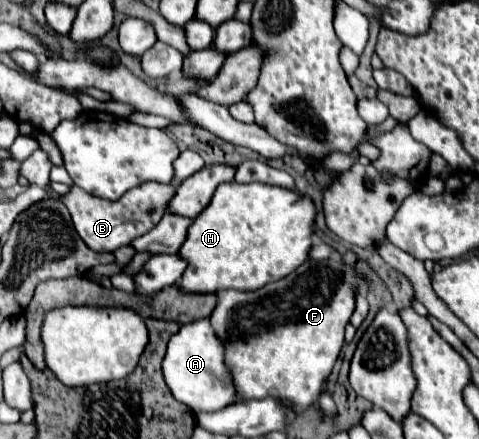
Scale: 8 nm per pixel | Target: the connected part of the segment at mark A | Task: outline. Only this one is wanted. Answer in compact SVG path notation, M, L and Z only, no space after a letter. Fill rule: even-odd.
M209 319L183 325L169 339L169 347L161 369L171 395L181 403L189 405L195 414L217 411L229 403L235 403L235 389L231 383L231 375L223 365L223 347L215 337Z

